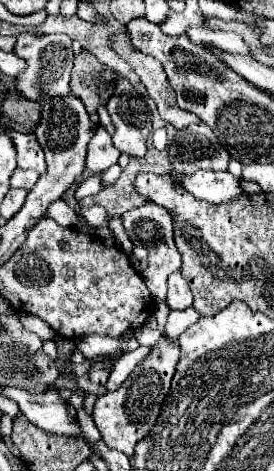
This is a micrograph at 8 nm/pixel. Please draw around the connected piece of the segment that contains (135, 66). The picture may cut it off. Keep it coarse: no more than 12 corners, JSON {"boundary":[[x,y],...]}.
{"boundary":[[126,30],[114,52],[130,62],[166,122],[186,128],[198,116],[178,108],[162,64],[138,52]]}

